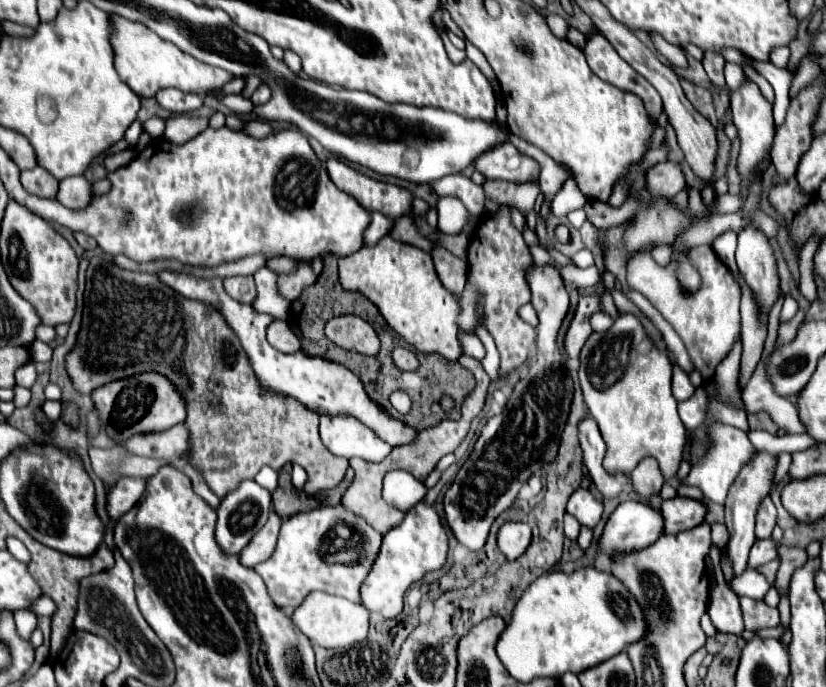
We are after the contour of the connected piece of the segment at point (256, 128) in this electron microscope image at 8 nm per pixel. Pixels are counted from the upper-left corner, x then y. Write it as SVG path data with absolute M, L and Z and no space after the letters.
M253 118L253 120L247 124L245 134L253 136L253 138L265 138L265 136L273 134L273 126L271 126L267 120L257 120L257 118Z

